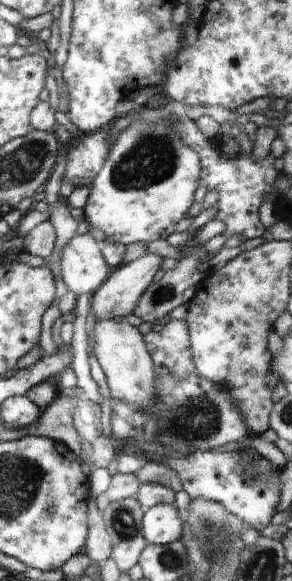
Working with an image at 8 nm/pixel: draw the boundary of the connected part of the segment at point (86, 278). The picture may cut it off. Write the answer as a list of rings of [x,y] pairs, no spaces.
[[[76,233],[60,252],[60,278],[76,296],[97,294],[110,274],[96,241],[88,233]]]

